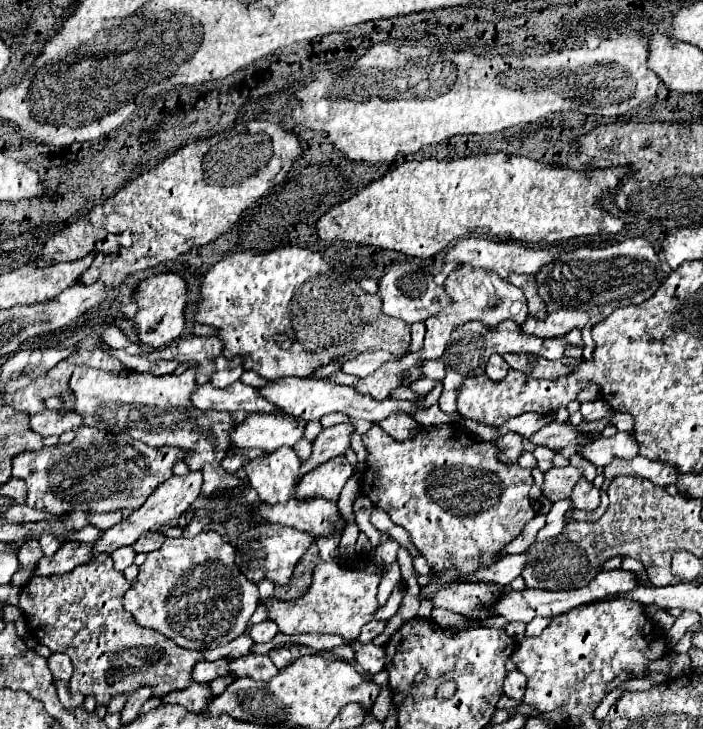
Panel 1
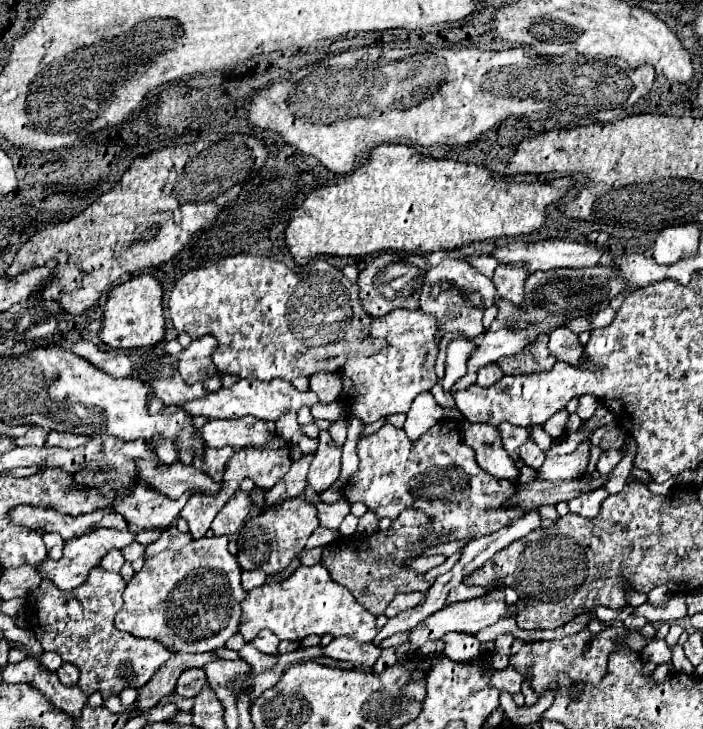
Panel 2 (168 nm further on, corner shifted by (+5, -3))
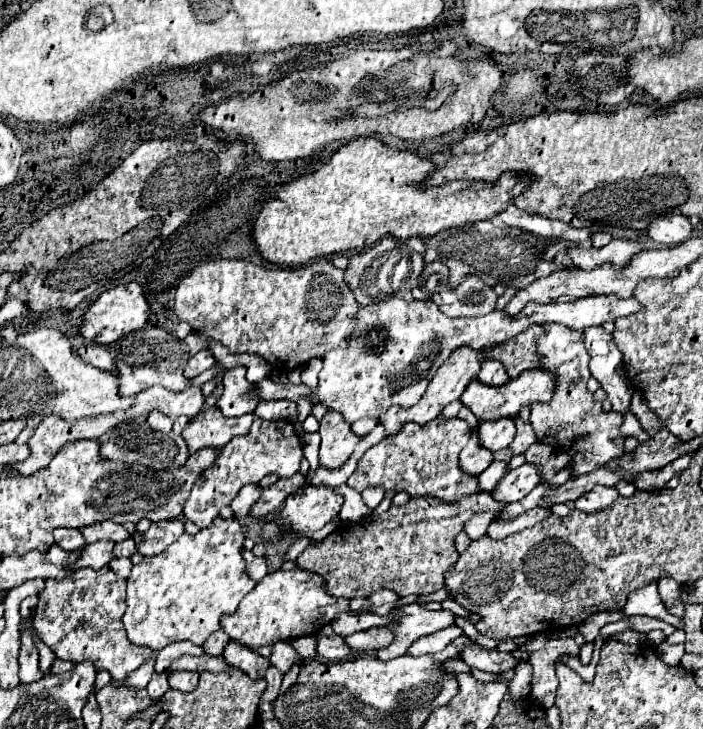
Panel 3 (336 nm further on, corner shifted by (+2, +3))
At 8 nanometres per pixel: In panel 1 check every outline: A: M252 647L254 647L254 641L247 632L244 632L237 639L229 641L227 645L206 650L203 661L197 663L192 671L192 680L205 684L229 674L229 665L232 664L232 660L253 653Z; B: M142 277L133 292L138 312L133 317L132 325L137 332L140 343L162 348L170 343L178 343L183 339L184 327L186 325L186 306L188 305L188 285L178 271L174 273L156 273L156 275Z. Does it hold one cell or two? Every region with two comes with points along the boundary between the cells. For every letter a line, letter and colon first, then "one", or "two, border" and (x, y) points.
A: two, border (233, 658), (221, 657), (215, 660), (203, 660)
B: one

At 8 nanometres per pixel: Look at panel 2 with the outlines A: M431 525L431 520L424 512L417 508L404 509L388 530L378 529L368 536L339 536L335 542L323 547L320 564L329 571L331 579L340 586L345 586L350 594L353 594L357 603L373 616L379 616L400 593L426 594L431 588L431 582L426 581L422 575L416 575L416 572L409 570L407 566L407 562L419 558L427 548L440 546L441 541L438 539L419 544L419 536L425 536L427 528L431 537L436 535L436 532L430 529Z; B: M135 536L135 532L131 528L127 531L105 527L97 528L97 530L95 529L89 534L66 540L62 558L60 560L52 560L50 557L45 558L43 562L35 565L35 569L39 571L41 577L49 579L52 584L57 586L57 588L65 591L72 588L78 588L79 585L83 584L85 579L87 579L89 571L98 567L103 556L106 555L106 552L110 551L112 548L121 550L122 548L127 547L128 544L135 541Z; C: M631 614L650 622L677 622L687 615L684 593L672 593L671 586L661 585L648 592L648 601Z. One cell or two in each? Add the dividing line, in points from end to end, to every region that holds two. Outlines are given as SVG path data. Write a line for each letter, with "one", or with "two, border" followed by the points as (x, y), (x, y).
A: one
B: one
C: two, border (672, 593), (662, 605), (654, 605), (648, 600)

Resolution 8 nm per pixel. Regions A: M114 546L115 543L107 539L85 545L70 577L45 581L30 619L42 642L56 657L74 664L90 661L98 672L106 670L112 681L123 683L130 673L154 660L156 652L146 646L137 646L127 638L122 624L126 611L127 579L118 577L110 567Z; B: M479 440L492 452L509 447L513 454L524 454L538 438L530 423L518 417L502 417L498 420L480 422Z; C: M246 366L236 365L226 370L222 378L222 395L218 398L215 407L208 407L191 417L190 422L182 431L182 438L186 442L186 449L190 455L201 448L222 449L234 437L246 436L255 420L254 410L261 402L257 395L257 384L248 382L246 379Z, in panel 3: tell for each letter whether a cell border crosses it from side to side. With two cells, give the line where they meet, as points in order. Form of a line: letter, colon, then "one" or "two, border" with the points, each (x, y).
A: two, border (109, 565), (104, 565), (97, 569), (88, 566), (75, 569)
B: two, border (513, 417), (515, 434), (509, 447)
C: two, border (216, 405), (228, 417), (248, 412), (252, 413)

